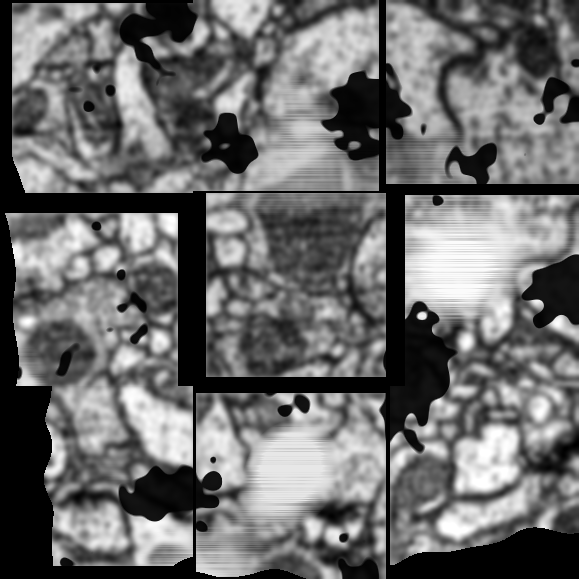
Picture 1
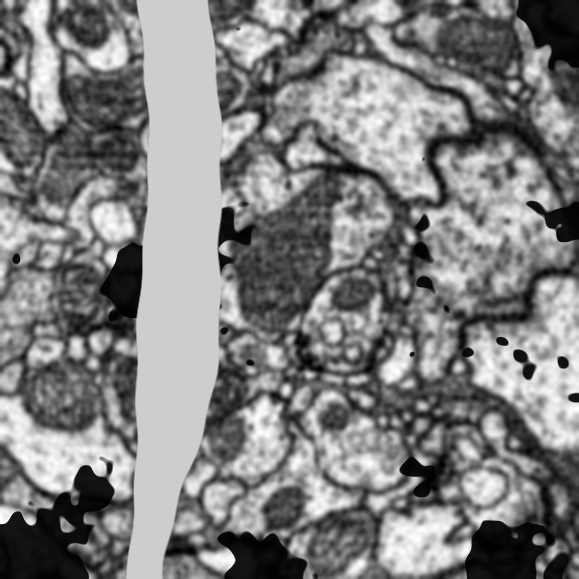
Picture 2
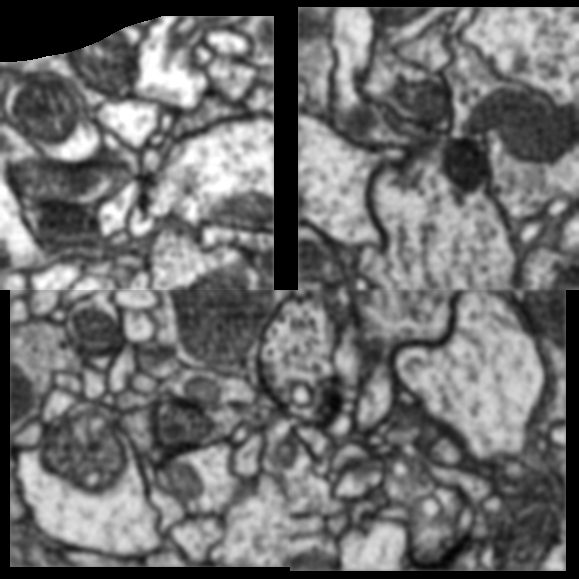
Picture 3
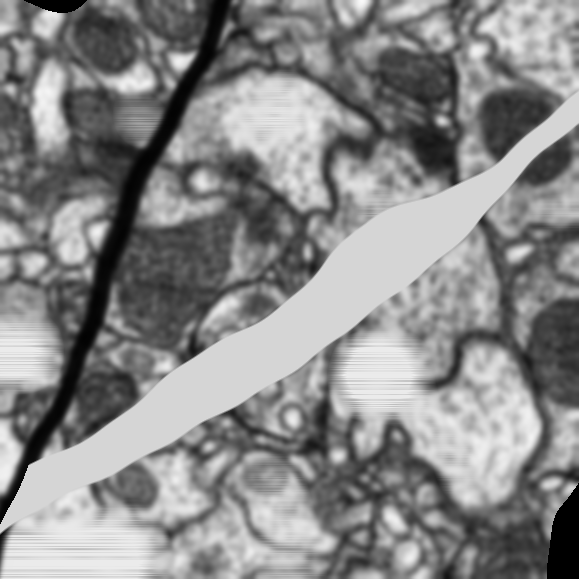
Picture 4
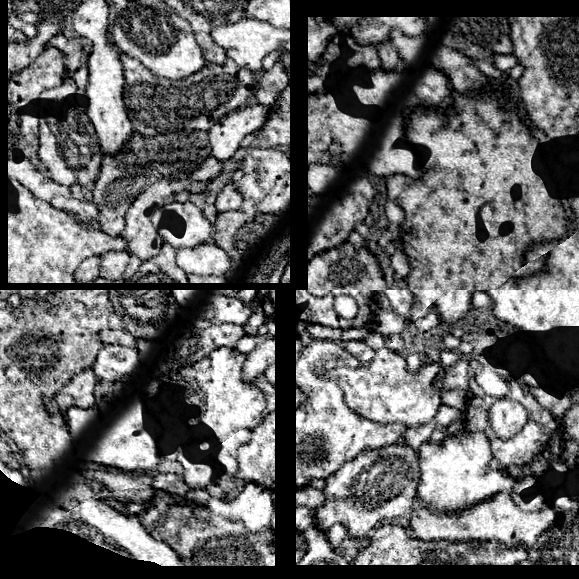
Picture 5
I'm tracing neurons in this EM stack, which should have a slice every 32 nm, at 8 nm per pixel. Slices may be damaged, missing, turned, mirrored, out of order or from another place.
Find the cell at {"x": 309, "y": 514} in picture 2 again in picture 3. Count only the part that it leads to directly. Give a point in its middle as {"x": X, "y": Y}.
{"x": 262, "y": 530}

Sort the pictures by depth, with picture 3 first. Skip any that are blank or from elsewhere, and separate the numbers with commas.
3, 1, 4, 5, 2

